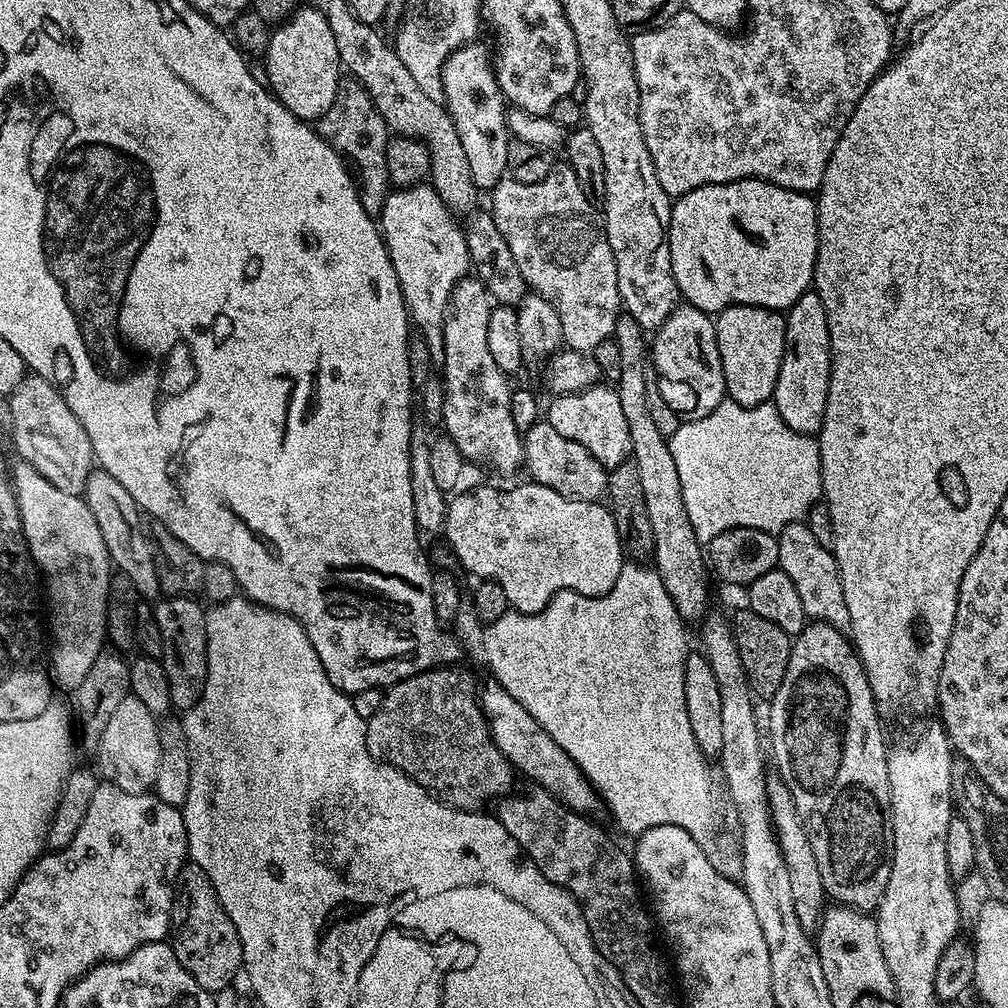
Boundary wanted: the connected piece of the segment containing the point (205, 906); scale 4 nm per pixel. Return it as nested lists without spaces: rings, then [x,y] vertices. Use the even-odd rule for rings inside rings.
[[[185,862],[176,876],[170,943],[174,954],[178,954],[178,962],[182,962],[194,982],[207,992],[215,994],[222,991],[233,983],[231,980],[236,975],[241,975],[244,955],[238,930],[234,922],[230,922],[230,914],[226,914],[205,870],[191,862]]]

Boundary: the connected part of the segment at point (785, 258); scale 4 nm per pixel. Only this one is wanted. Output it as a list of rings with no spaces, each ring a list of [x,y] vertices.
[[[768,180],[707,184],[690,190],[685,196],[675,197],[668,245],[672,273],[680,295],[698,310],[717,314],[736,304],[787,310],[814,284],[818,250],[816,201],[807,192],[795,192]]]

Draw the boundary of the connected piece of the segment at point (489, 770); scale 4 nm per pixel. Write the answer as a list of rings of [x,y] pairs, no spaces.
[[[437,666],[391,685],[384,693],[382,706],[378,706],[378,714],[366,721],[364,741],[376,760],[393,764],[445,804],[468,809],[471,804],[479,804],[481,799],[491,804],[497,794],[513,791],[514,769],[502,750],[492,741],[488,723],[480,711],[478,684],[472,681],[470,673],[452,670],[448,666]]]

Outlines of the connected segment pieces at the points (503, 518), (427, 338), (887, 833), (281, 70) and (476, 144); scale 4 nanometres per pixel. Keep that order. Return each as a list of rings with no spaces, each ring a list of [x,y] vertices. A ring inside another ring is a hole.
[[[535,482],[527,483],[516,484],[513,488],[491,488],[490,485],[484,484],[481,488],[470,489],[469,492],[457,491],[449,499],[442,536],[453,547],[461,569],[480,580],[498,582],[498,586],[502,586],[502,590],[506,594],[509,605],[518,612],[540,612],[551,602],[552,596],[559,592],[577,592],[583,596],[604,596],[614,586],[614,582],[618,582],[618,574],[626,562],[626,549],[611,511],[605,505],[603,508],[603,503],[594,500],[570,500],[567,496],[558,494],[558,490],[550,490],[550,486],[542,486]]]
[[[428,182],[389,191],[378,217],[380,234],[384,237],[390,262],[394,262],[394,274],[398,274],[404,305],[411,321],[422,332],[429,361],[438,366],[443,365],[445,358],[444,319],[452,291],[470,272],[464,229],[456,220]]]
[[[805,623],[803,630],[793,639],[790,666],[786,666],[786,678],[782,678],[782,686],[778,686],[778,694],[772,696],[767,708],[766,740],[770,745],[770,760],[771,763],[772,760],[776,763],[775,771],[780,781],[788,787],[790,794],[794,794],[794,806],[798,806],[798,818],[802,818],[802,826],[806,826],[806,838],[810,838],[810,850],[814,850],[814,859],[818,861],[818,874],[822,874],[825,897],[837,905],[871,913],[880,905],[882,894],[886,894],[886,882],[890,882],[892,865],[892,799],[888,769],[890,748],[887,743],[884,745],[884,728],[880,725],[879,716],[881,713],[878,711],[876,699],[870,690],[870,682],[866,678],[864,667],[851,639],[843,631],[834,629],[829,624]]]
[[[301,6],[283,21],[269,35],[262,63],[268,75],[266,84],[272,95],[298,119],[318,121],[326,110],[330,110],[330,106],[334,106],[334,94],[338,94],[342,79],[342,65],[330,22],[319,7]]]
[[[481,42],[464,44],[444,63],[442,86],[444,87],[443,103],[452,116],[462,138],[462,150],[470,162],[470,174],[474,177],[477,189],[491,190],[499,180],[505,179],[508,163],[506,150],[510,133],[506,115],[506,101],[500,93],[496,81],[496,69],[490,59],[490,48]]]

